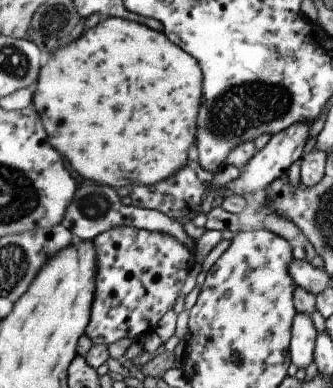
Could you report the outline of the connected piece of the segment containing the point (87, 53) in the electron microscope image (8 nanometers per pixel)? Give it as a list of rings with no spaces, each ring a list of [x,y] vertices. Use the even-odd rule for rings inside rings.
[[[118,17],[100,18],[98,23],[84,29],[78,37],[61,47],[49,52],[46,64],[39,68],[37,79],[32,84],[31,103],[33,110],[40,117],[41,125],[47,134],[48,144],[70,164],[76,174],[86,180],[98,182],[112,188],[130,186],[130,184],[154,185],[174,174],[184,163],[187,163],[187,152],[195,141],[195,124],[199,110],[202,75],[195,58],[186,54],[180,47],[173,45],[162,32],[156,32],[143,24],[127,21]]]

